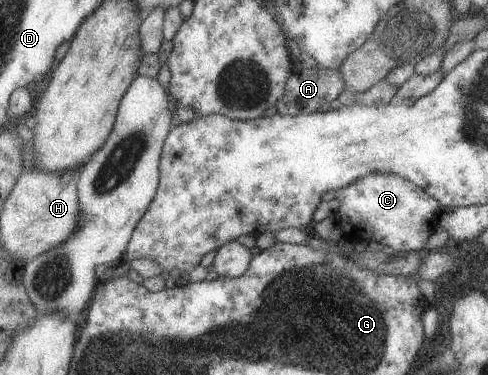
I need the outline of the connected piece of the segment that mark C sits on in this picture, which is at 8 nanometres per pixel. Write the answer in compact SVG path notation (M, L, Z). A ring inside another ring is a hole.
M370 173L355 179L345 188L335 190L335 198L339 205L333 216L345 238L352 243L376 241L394 251L424 252L428 235L438 227L441 205L402 176Z

